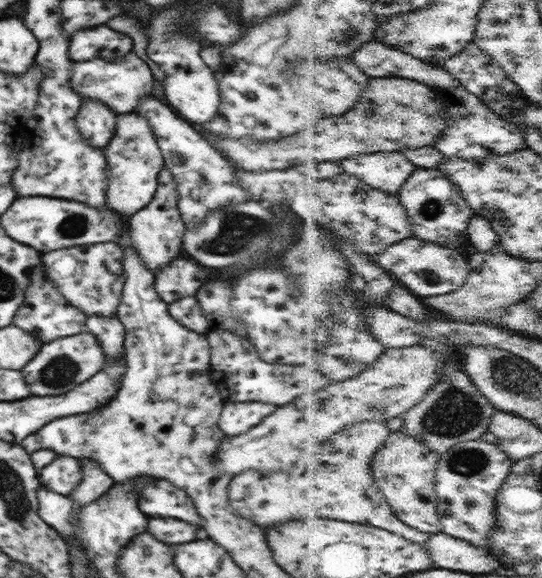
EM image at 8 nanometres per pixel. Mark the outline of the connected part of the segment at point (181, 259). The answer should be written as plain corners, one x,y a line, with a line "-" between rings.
185,255
176,257
170,264
156,272
154,286
159,297
170,304
194,296
206,284
208,272

